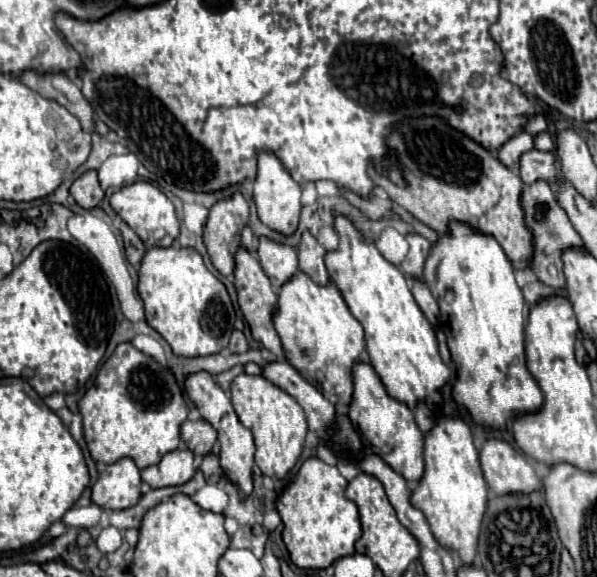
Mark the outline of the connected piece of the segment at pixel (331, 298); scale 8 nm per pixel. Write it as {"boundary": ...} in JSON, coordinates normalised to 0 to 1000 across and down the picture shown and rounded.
{"boundary":[[[499,471],[469,503],[459,568],[472,589],[479,624],[549,693],[559,690],[563,700],[583,704],[593,683],[590,638],[603,627],[613,589],[606,565],[586,544],[570,503],[559,492],[533,496],[509,471]]]}

